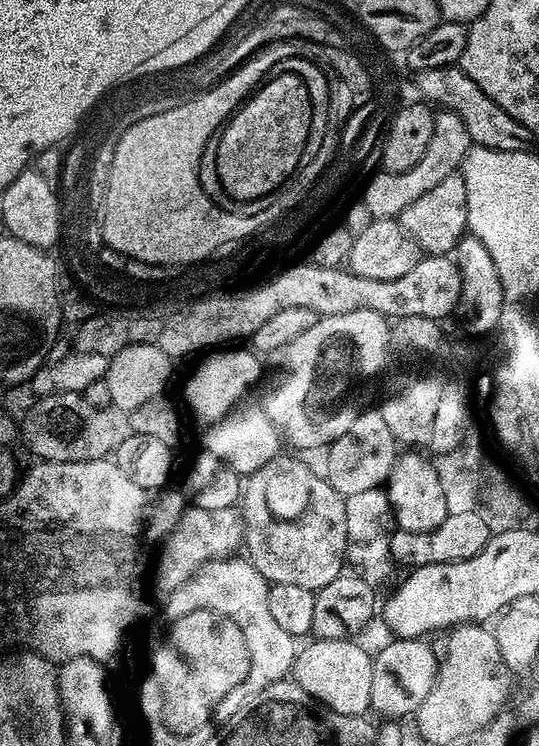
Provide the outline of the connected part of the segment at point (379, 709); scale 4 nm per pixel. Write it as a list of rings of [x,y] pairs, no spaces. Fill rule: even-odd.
[[[389,639],[389,644],[372,656],[369,709],[385,721],[399,721],[400,716],[411,717],[416,707],[426,698],[435,676],[436,656],[427,648],[423,639]]]

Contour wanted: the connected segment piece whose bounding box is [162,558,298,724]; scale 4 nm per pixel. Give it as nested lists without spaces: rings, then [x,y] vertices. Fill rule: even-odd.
[[[236,559],[212,560],[211,563],[204,564],[196,575],[182,585],[162,606],[162,612],[168,615],[169,621],[190,614],[194,610],[214,610],[238,622],[242,634],[246,634],[246,646],[250,650],[250,670],[244,681],[234,686],[234,690],[226,694],[226,698],[222,698],[222,702],[216,707],[214,718],[220,724],[225,724],[230,718],[234,718],[234,714],[239,714],[250,701],[258,698],[258,694],[262,694],[262,690],[266,690],[266,686],[285,679],[292,671],[298,651],[297,637],[286,634],[286,630],[282,630],[282,626],[278,626],[278,622],[270,618],[270,581],[252,565],[251,560]]]

